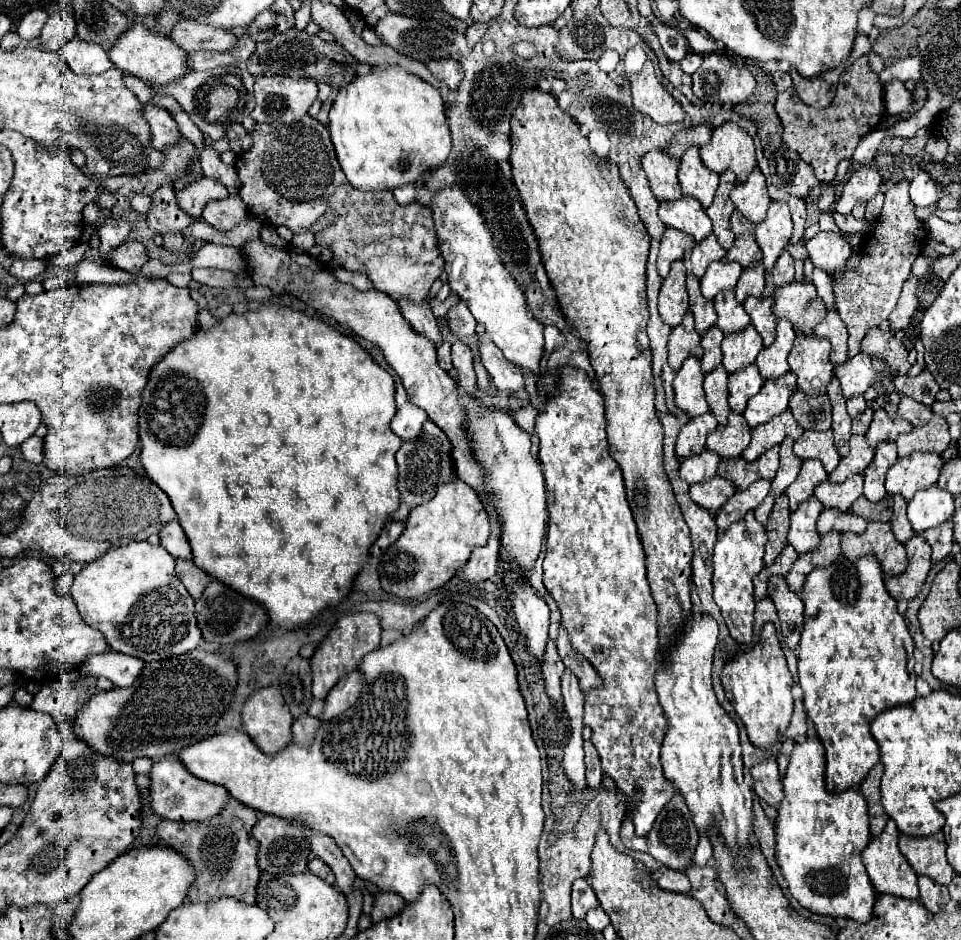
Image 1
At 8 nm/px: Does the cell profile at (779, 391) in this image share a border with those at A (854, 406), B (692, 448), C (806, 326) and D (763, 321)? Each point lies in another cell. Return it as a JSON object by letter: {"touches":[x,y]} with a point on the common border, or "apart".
{"A":"apart","B":"apart","C":"apart","D":"apart"}

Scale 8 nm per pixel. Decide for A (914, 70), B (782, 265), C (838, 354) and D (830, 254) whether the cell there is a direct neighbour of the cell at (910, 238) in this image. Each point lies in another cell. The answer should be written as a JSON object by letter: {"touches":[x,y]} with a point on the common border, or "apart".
{"A":"apart","B":"apart","C":{"touches":[846,329]},"D":{"touches":[841,279]}}

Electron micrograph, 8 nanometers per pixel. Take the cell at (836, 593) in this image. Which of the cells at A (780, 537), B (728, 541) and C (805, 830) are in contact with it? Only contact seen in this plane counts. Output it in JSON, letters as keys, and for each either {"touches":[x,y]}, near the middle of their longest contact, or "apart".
{"A":"apart","B":"apart","C":{"touches":[823,772]}}

